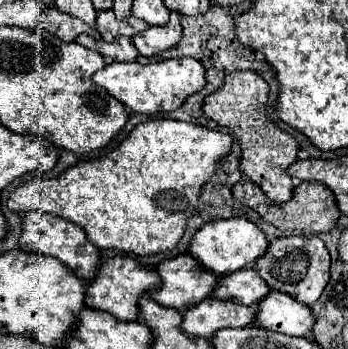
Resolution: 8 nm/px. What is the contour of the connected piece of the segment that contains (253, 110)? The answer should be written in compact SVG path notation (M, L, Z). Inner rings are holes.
M238 71L226 77L222 89L206 97L204 113L220 123L222 127L230 129L230 133L242 145L242 159L240 169L248 175L256 185L262 187L266 197L274 203L284 203L294 195L294 183L288 175L288 165L298 159L300 145L298 141L282 131L266 113L268 109L268 83L254 71Z

